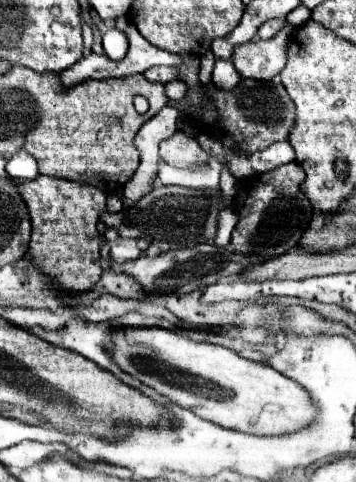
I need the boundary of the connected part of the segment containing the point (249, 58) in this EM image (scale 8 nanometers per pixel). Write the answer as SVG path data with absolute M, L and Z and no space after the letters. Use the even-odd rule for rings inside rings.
M288 25L276 37L268 41L250 41L238 45L232 53L232 63L242 77L270 81L276 77L286 65L286 49L288 35L294 27Z

